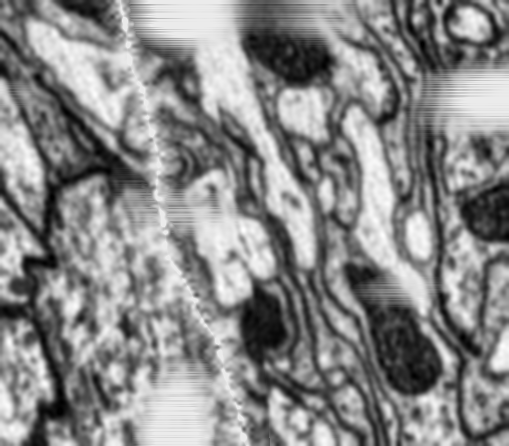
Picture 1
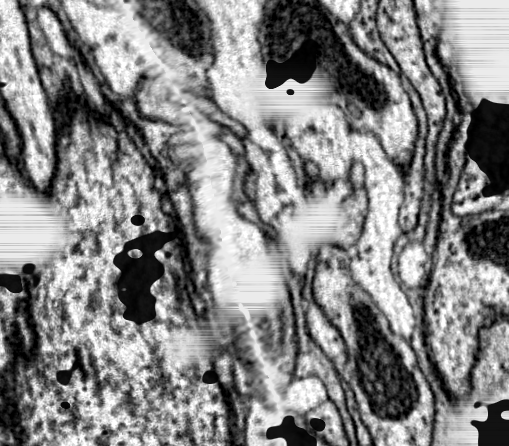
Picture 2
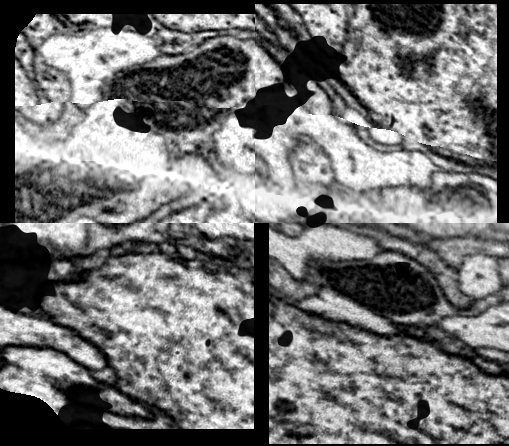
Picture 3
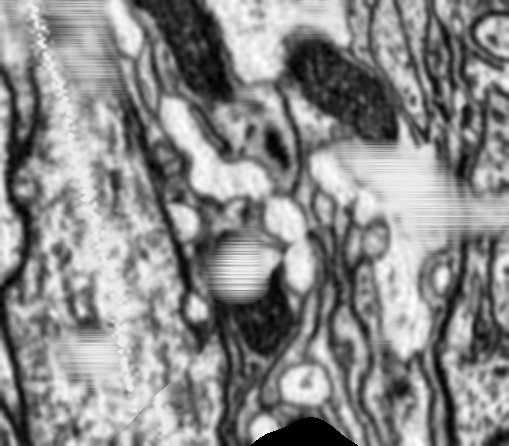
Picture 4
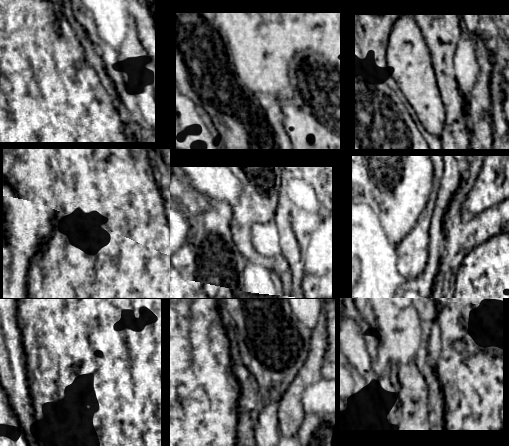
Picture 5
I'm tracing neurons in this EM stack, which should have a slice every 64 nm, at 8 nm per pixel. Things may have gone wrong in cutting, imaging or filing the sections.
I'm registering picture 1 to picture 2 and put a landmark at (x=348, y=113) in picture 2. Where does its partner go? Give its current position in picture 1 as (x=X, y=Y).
(x=333, y=95)

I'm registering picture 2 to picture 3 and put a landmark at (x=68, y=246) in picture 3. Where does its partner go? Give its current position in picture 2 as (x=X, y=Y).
(x=110, y=70)

